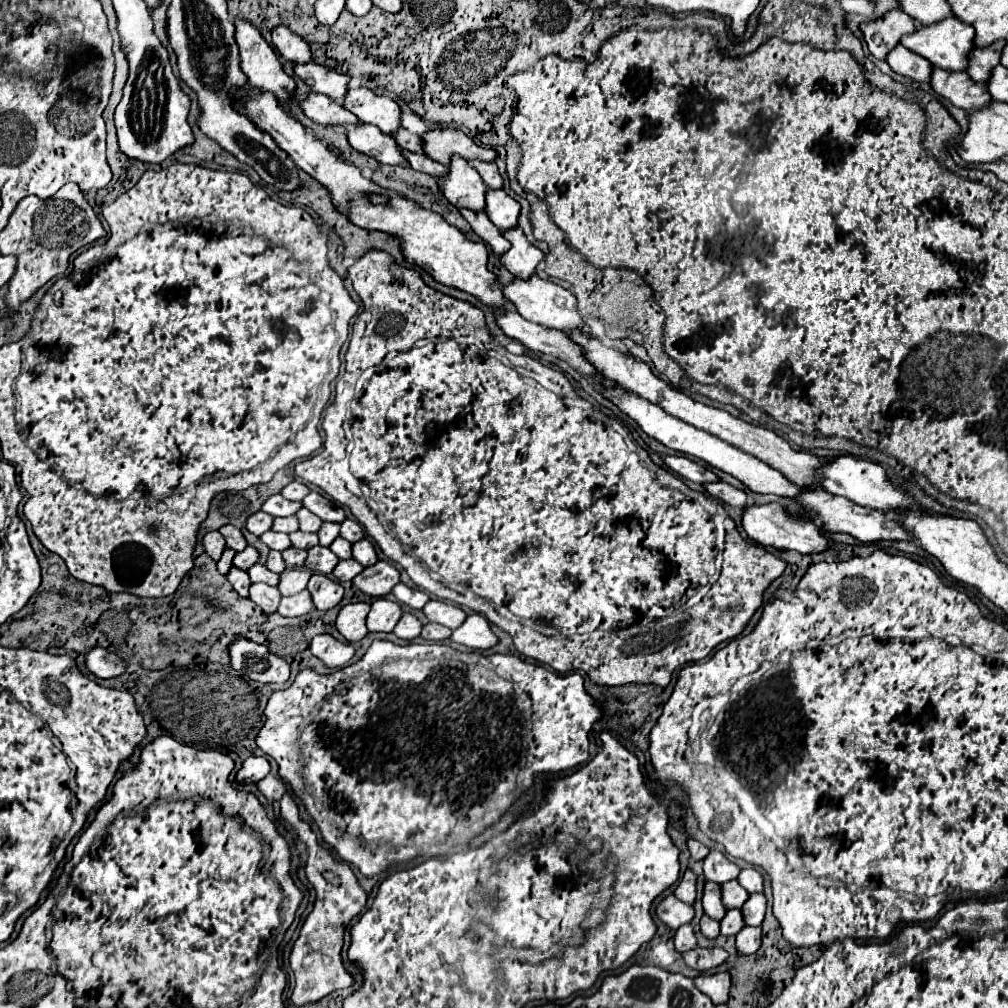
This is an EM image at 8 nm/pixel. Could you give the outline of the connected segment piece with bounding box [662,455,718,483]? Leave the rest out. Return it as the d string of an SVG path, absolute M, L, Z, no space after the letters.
M662 455L662 461L674 471L678 473L680 477L686 477L694 483L706 483L706 481L718 481L718 477L706 469L704 465L700 463L694 463L690 461L688 457L680 457L680 455Z

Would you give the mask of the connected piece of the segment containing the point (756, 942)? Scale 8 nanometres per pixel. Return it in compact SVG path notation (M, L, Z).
M744 927L736 935L736 947L744 955L752 955L760 949L762 945L762 929L760 927Z

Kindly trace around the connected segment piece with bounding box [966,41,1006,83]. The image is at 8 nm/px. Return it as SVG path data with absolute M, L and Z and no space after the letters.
M994 41L992 45L988 45L988 49L972 49L972 57L968 57L968 69L966 73L972 77L972 81L976 83L986 83L988 75L992 73L992 69L1000 63L1000 53L1002 47L1006 43L1004 41Z

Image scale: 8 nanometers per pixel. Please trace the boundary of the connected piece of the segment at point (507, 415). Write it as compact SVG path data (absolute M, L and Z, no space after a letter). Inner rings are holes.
M370 251L362 259L358 259L348 269L348 273L354 283L354 291L360 295L364 303L364 311L356 317L352 325L354 331L350 339L350 349L346 353L346 375L336 381L336 399L332 405L328 405L322 421L322 427L326 431L324 449L322 453L300 461L296 465L296 477L310 481L312 485L318 485L336 503L346 505L364 525L366 533L380 545L380 549L390 559L400 563L420 589L444 601L452 601L470 607L476 613L482 613L490 623L498 625L500 629L512 635L514 645L522 655L548 663L550 667L562 673L584 671L590 677L590 681L598 685L652 683L658 687L668 687L672 673L678 667L708 657L720 643L738 637L746 629L748 621L762 605L764 591L770 587L774 579L778 579L784 573L786 563L780 557L768 553L764 547L744 541L719 500L690 489L680 477L654 465L646 450L640 448L638 453L638 447L630 447L624 439L626 433L622 425L606 417L592 403L578 397L562 373L540 365L528 355L524 357L510 355L502 345L494 343L494 339L490 337L484 313L480 309L472 307L466 301L458 301L454 297L430 289L422 281L416 269L406 269L396 265L396 261L392 261L392 257L384 251ZM392 349L396 351L408 349L408 351L388 355ZM548 389L552 389L552 393L560 393L560 397L572 397L572 399L556 401L556 397L552 397L552 405L548 405ZM338 413L340 417L344 417L340 419L342 427L340 431L338 431ZM680 607L683 617L685 614L688 615L682 619L682 627L680 621L676 621L670 625L668 631L668 619L664 617L668 617L672 611ZM596 623L600 623L600 629L590 631Z

